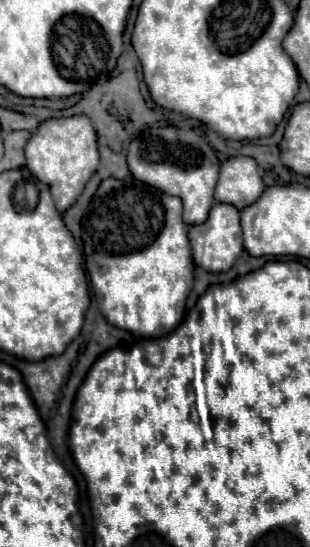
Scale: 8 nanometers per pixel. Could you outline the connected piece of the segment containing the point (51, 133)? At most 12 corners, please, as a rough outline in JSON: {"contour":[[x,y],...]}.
{"contour":[[84,114],[48,118],[26,142],[26,168],[56,208],[98,168]]}

